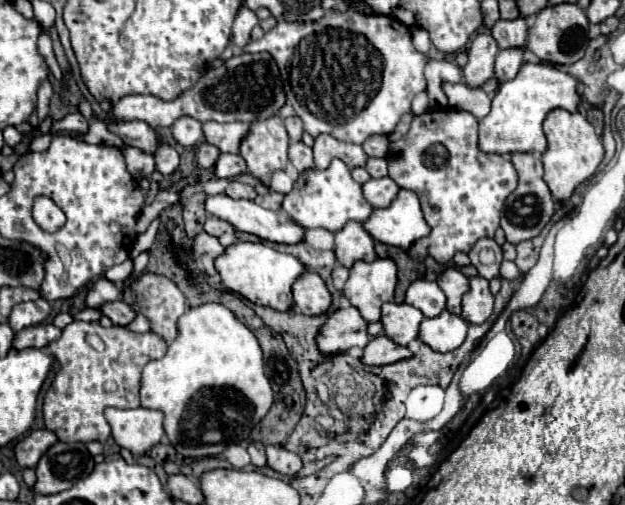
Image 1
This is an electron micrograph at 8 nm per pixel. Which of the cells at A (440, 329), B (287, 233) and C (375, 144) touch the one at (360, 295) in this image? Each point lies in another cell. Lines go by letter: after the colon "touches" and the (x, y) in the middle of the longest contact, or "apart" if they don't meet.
A: apart
B: apart
C: apart

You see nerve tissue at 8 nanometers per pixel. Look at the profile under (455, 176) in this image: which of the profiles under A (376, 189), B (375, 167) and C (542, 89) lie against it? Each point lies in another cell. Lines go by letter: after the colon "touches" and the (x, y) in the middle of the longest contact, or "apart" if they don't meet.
A: touches (394, 181)
B: touches (387, 167)
C: touches (481, 149)

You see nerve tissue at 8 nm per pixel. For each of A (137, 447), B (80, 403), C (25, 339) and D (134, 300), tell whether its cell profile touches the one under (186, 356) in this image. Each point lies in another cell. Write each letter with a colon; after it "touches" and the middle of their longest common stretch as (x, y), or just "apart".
A: touches (162, 420)
B: touches (163, 355)
C: apart
D: touches (176, 326)

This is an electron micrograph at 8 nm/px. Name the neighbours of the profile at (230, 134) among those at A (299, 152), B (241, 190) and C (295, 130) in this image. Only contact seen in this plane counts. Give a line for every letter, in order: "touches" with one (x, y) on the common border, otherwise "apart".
A: apart
B: apart
C: apart

